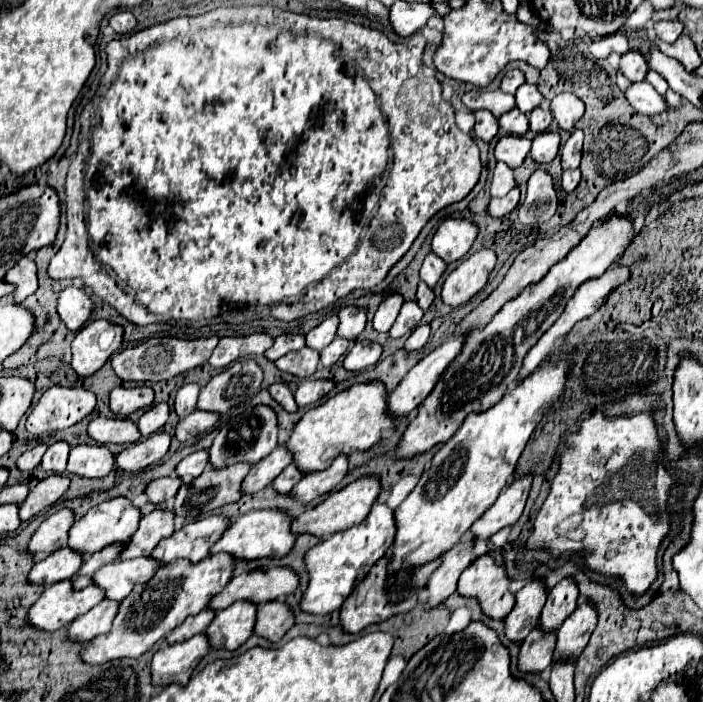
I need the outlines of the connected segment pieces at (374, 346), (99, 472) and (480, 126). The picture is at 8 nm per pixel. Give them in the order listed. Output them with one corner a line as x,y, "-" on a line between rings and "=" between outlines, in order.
362,340
362,342
356,342
356,346
344,358
344,368
350,372
358,372
376,364
380,356
382,356
382,346
378,342
=
78,444
70,450
66,470
86,478
102,478
108,476
112,468
114,468
114,454
106,446
=
478,110
478,112
474,112
474,116
476,116
474,134
480,140
490,142
498,134
498,120
496,120
496,116
490,116
490,112
486,112
486,110

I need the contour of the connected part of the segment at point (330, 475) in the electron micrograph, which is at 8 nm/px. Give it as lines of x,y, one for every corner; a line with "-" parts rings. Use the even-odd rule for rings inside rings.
338,456
326,470
306,474
298,486
292,488
292,494
302,502
312,502
314,498
330,492
348,472
348,456

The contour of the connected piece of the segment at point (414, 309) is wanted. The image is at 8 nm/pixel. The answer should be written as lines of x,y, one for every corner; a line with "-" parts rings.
416,300
404,302
404,306
402,306
402,310
400,310
400,314
398,314
398,318
392,324
392,328
390,328
388,334
392,338
400,338
400,336
408,334
422,320
422,316
424,316
424,312
422,312
422,308
418,308

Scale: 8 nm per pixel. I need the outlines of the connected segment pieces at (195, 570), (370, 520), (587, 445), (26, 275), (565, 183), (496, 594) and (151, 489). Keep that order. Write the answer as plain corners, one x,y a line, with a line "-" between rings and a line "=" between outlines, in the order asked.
218,552
218,556
206,556
198,564
190,560
176,560
174,564
162,566
150,582
138,584
132,594
122,600
112,630
96,636
82,652
82,658
88,664
102,664
116,658
142,656
154,646
154,642
182,624
186,616
194,616
206,608
208,602
232,580
234,564
236,562
230,560
230,556
222,556
222,552
=
374,502
370,516
348,530
336,532
324,538
320,544
306,552
306,566
310,570
308,590
302,596
302,610
312,614
328,614
342,606
348,594
354,590
356,582
360,582
366,572
392,548
394,544
394,510
386,504
=
650,412
612,420
602,414
592,414
582,422
576,434
566,438
566,448
560,454
560,472
556,474
552,490
536,516
526,548
548,548
552,556
566,556
584,550
590,554
586,556
588,568
608,576
620,576
630,592
642,594
656,578
656,550
670,528
666,510
670,484
672,478
664,468
662,446
=
24,256
4,278
6,282
14,284
14,300
24,302
30,294
38,288
38,276
36,276
36,262
32,256
=
578,168
576,170
564,170
564,174
562,174
562,188
566,192
572,192
578,186
578,182
580,182
580,170
=
488,552
480,558
476,558
460,576
460,582
458,582
458,594
462,596
476,596
484,608
484,612
490,616
490,618
504,618
512,606
514,606
514,592
510,590
510,584
512,584
512,578
508,576
506,572
506,562
504,562
504,556
502,552
=
166,476
166,478
158,478
158,480
152,480
148,486
146,486
146,494
150,498
150,502
158,504
158,502
164,502
168,498
174,498
178,488
180,488
182,480
178,476

